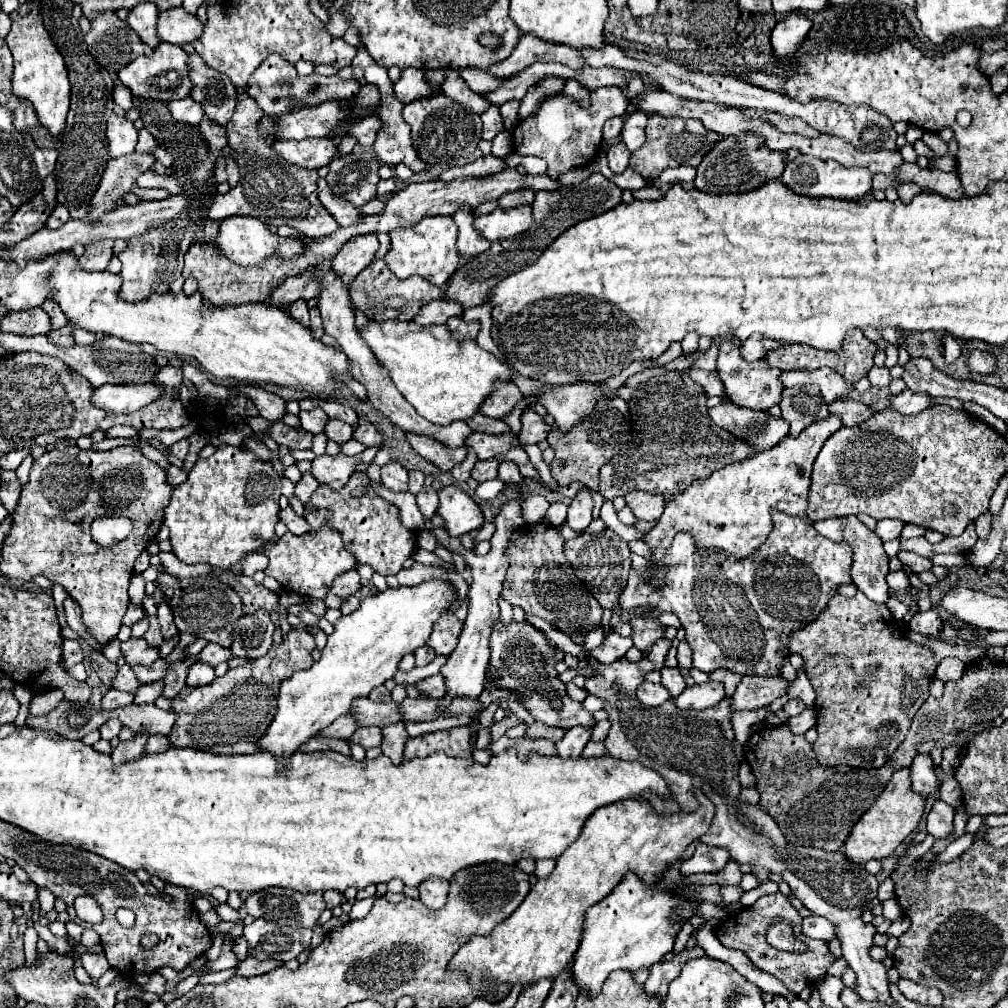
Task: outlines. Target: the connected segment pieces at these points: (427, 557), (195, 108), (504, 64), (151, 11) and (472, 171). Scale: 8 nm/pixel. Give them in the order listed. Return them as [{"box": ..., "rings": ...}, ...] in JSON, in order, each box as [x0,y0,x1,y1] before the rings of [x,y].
[{"box":[412,548,454,570],"rings":[[[416,548],[414,554],[412,554],[412,560],[414,562],[420,562],[420,564],[442,564],[446,570],[454,570],[454,566],[448,566],[446,562],[442,562],[434,552],[428,552],[428,550],[420,550]]]},{"box":[166,98,204,126],"rings":[[[192,98],[170,100],[166,106],[168,106],[174,122],[184,122],[188,126],[196,126],[202,120],[202,116],[204,116],[202,106],[198,106]]]},{"box":[490,34,584,78],"rings":[[[522,34],[512,54],[500,62],[500,70],[490,70],[490,74],[510,78],[518,74],[520,70],[524,70],[526,66],[536,64],[536,62],[560,62],[574,70],[584,66],[580,50],[564,46],[564,44],[544,42],[536,38],[534,34]]]},{"box":[126,2,158,46],"rings":[[[152,2],[138,4],[130,10],[126,22],[128,26],[140,36],[140,40],[148,46],[158,46],[158,36],[156,36],[156,20],[158,20],[158,8]]]},{"box":[438,156,504,182],"rings":[[[482,156],[478,158],[476,162],[472,164],[464,164],[464,166],[454,166],[450,170],[444,170],[438,180],[442,182],[452,182],[456,178],[484,178],[484,176],[490,176],[490,174],[496,174],[504,170],[504,160],[502,158],[496,158],[496,156]]]}]

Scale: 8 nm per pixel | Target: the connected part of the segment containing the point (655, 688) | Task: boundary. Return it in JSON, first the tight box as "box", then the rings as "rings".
{"box":[636,680,670,706],"rings":[[[646,680],[638,686],[636,696],[644,706],[660,706],[662,702],[666,702],[670,698],[670,694],[666,692],[666,688],[662,684],[652,684]]]}

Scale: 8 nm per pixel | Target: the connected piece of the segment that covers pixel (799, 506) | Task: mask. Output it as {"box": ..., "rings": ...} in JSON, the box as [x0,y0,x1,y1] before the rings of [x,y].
{"box":[642,416,842,588],"rings":[[[828,416],[826,420],[802,430],[796,438],[786,436],[778,446],[770,450],[758,452],[748,460],[734,462],[714,472],[706,480],[692,482],[682,494],[676,494],[672,500],[668,500],[664,514],[656,526],[642,538],[652,550],[650,572],[644,576],[644,580],[654,584],[654,588],[662,588],[662,584],[666,584],[668,566],[662,564],[662,558],[678,532],[688,532],[694,538],[698,552],[722,550],[734,558],[744,558],[758,550],[762,542],[766,542],[772,530],[772,508],[791,516],[804,516],[814,460],[822,450],[826,438],[830,438],[840,426],[842,422],[838,416]]]}

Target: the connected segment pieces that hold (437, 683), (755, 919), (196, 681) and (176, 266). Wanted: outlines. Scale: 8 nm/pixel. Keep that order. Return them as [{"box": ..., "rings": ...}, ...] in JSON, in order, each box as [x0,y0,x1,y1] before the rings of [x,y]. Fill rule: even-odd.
[{"box":[416,674,446,698],"rings":[[[442,674],[424,678],[422,682],[416,684],[416,688],[426,692],[430,698],[444,698],[444,694],[446,694],[446,686],[444,686],[444,676]]]},{"box":[717,892,836,994],"rings":[[[776,892],[776,894],[766,894],[766,896],[758,898],[750,908],[742,910],[740,915],[731,914],[727,916],[724,921],[720,923],[717,936],[726,948],[734,948],[734,950],[740,948],[740,952],[744,952],[744,954],[750,958],[750,962],[752,962],[758,970],[776,976],[776,978],[782,980],[792,992],[800,994],[804,988],[812,986],[816,980],[820,980],[822,976],[826,976],[826,970],[828,970],[830,964],[836,960],[834,954],[828,950],[828,944],[826,944],[826,942],[806,938],[801,932],[801,926],[802,916],[800,916],[800,912],[790,904],[790,900],[788,900],[782,892]],[[776,920],[786,920],[786,922],[792,924],[794,936],[806,944],[806,950],[804,950],[804,952],[784,952],[784,950],[776,950],[776,948],[772,948],[772,946],[766,942],[766,930],[768,930]]]},{"box":[186,664,216,686],"rings":[[[194,664],[194,666],[190,666],[190,670],[188,670],[186,686],[204,686],[204,684],[210,684],[214,678],[216,678],[216,676],[214,676],[214,668],[212,668],[212,666]]]},{"box":[118,214,218,302],"rings":[[[180,214],[174,220],[168,220],[166,224],[146,232],[144,236],[134,236],[128,242],[126,252],[122,252],[118,258],[122,262],[122,286],[118,290],[118,296],[126,302],[142,302],[144,298],[150,298],[150,294],[166,294],[170,290],[170,284],[182,274],[184,266],[184,254],[188,246],[194,244],[194,232],[200,230],[200,236],[206,240],[212,240],[218,232],[218,222],[200,222],[192,220],[190,214]]]}]

